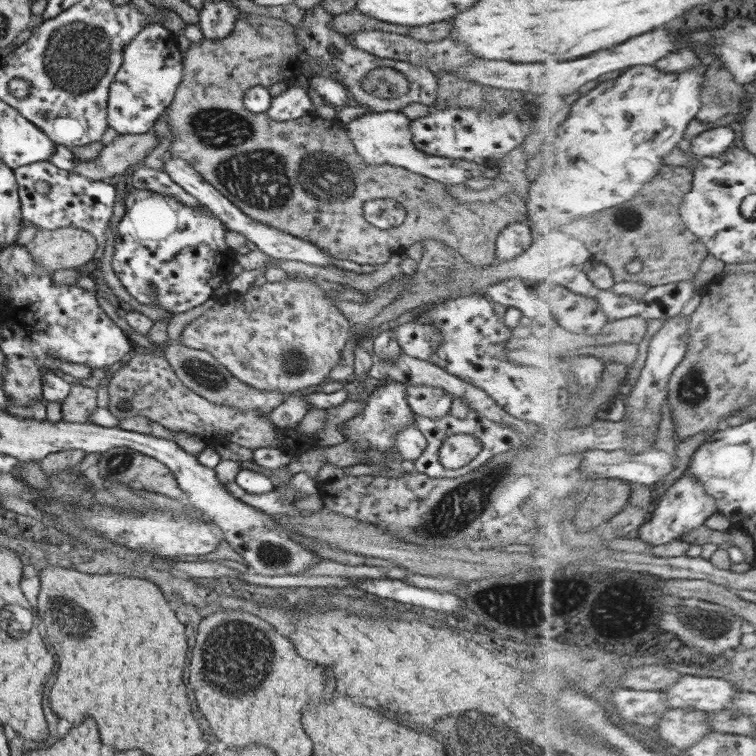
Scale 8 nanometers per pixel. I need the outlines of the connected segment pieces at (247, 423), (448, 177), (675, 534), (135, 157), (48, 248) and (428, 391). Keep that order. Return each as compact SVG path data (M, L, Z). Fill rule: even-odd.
M138 350L138 354L129 362L120 364L122 368L115 368L110 376L108 393L110 400L108 410L120 420L132 416L146 416L151 421L158 422L171 431L184 431L210 438L214 442L222 440L223 444L239 444L246 448L280 448L290 454L298 454L316 444L321 444L318 436L308 437L297 426L293 428L277 428L269 419L269 413L255 410L240 410L235 406L214 404L202 396L186 388L176 376L172 366L160 354L151 350ZM126 400L130 404L128 412L118 410L118 403Z
M401 111L364 113L344 124L344 127L361 159L373 166L388 166L390 169L406 168L444 185L465 183L469 178L478 178L478 176L493 179L498 175L498 169L494 166L479 165L462 159L437 157L422 152L412 142L411 120Z
M685 474L668 489L653 511L653 517L641 527L640 538L654 546L660 546L678 540L684 532L700 528L704 522L708 522L710 516L718 514L719 504L716 498L706 492L704 483L698 481L696 477Z
M153 130L142 135L120 135L104 145L99 155L89 161L81 161L71 170L88 180L106 180L122 176L130 166L142 162L159 143Z
M64 226L56 230L39 229L25 247L35 263L52 274L55 270L76 268L90 262L98 245L90 232Z
M408 384L406 394L412 412L426 418L440 418L448 414L454 400L450 393L433 386Z

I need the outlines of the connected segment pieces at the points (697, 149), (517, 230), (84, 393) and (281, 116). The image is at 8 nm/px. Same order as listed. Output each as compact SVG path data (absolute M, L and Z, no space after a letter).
M729 126L713 128L694 139L691 152L699 154L699 156L722 156L735 147L735 142L738 139L740 139L739 133Z
M529 222L510 223L498 235L495 258L500 262L512 260L533 244L535 239Z
M73 384L61 404L61 420L74 423L88 423L91 414L98 408L97 390L81 384Z
M288 86L287 90L271 100L270 108L264 112L273 121L294 120L314 110L308 91L302 86Z

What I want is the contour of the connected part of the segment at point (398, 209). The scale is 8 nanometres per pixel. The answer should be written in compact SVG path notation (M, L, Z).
M381 194L363 204L363 215L371 225L384 230L400 226L405 221L407 212L397 200Z

